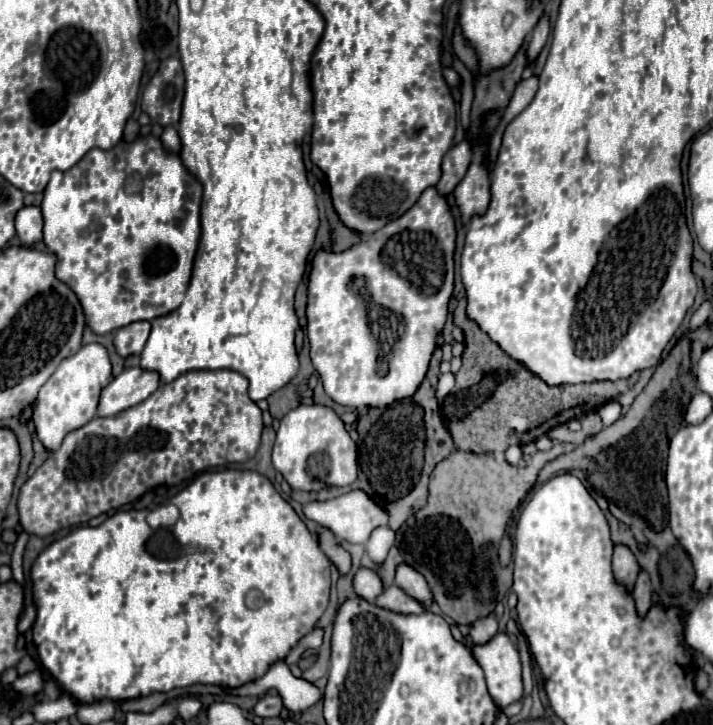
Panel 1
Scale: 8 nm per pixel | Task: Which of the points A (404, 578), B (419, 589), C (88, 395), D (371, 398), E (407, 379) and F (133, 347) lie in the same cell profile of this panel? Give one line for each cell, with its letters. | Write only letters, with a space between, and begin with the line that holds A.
A B
C
D E
F

